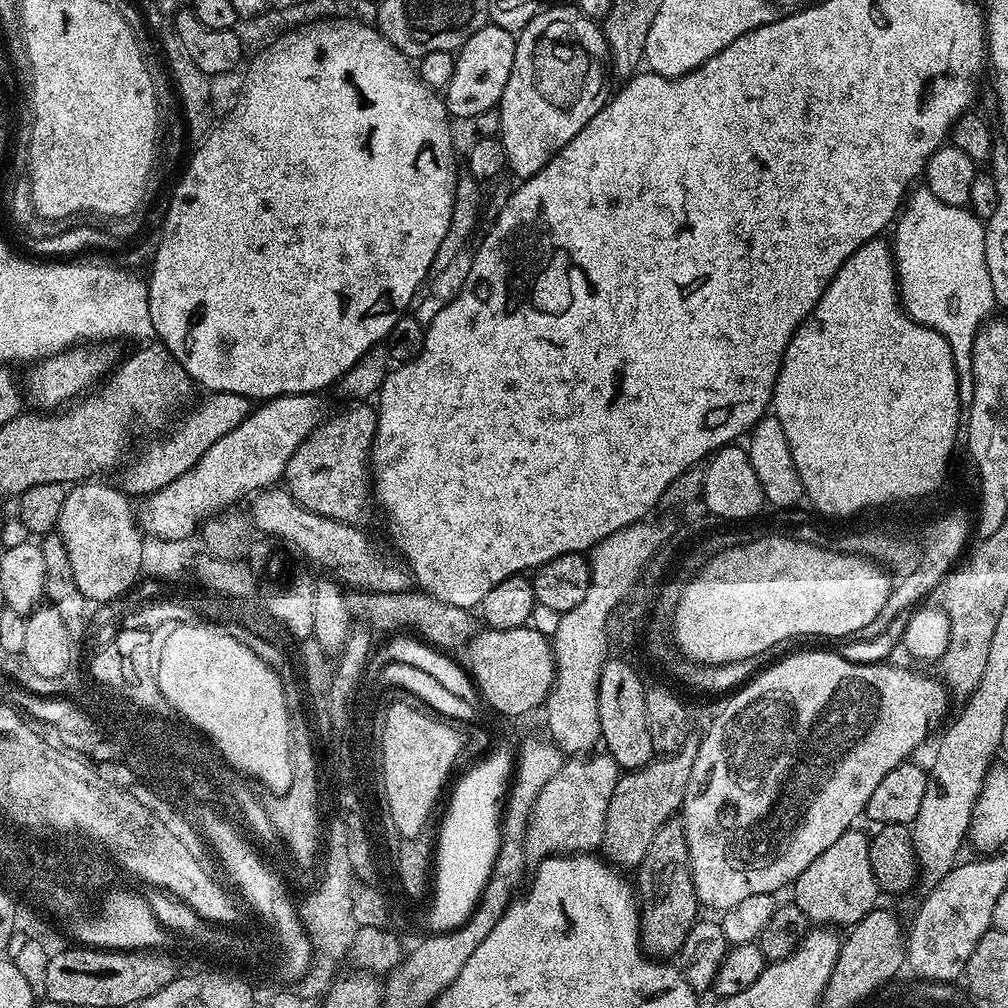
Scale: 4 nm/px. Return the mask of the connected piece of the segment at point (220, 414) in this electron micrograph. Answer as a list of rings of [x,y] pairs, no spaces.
[[[214,392],[205,397],[201,404],[193,403],[183,413],[185,416],[177,422],[176,429],[169,436],[161,435],[156,438],[161,440],[154,441],[128,469],[123,469],[124,477],[118,484],[129,497],[147,498],[152,493],[170,486],[170,482],[182,478],[182,474],[190,471],[198,462],[198,458],[202,458],[202,454],[206,454],[206,450],[210,450],[210,446],[218,442],[218,438],[230,434],[234,426],[238,426],[249,416],[250,400],[247,396],[233,392]]]

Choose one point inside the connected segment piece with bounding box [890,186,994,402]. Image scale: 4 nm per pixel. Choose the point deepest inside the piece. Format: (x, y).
(941, 274)

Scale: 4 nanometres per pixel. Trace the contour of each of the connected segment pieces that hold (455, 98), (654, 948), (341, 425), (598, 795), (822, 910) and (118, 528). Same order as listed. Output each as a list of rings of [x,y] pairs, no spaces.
[[[491,22],[466,38],[460,51],[455,53],[454,74],[442,96],[449,117],[471,121],[478,114],[499,105],[502,90],[506,90],[506,78],[510,78],[510,70],[514,66],[515,49],[516,36],[513,32]]]
[[[673,818],[654,834],[646,858],[634,872],[634,888],[638,893],[640,908],[639,944],[652,958],[672,958],[679,953],[690,930],[698,923],[696,911],[701,911],[700,899],[696,896],[690,858],[686,846],[684,821]]]
[[[356,402],[351,406],[353,408],[338,413],[333,420],[325,419],[320,427],[315,428],[302,442],[302,446],[294,450],[284,471],[283,483],[287,492],[306,510],[340,520],[343,524],[359,525],[360,520],[368,516],[368,500],[370,504],[370,457],[376,437],[376,408],[368,402]]]
[[[596,755],[569,759],[536,797],[524,844],[524,855],[529,861],[539,862],[557,854],[592,854],[603,845],[606,812],[622,769],[612,755]]]
[[[856,831],[844,832],[834,846],[822,850],[822,854],[818,854],[818,858],[814,858],[814,862],[810,862],[794,882],[794,902],[813,925],[851,926],[877,907],[878,889],[870,870],[869,837]]]
[[[76,484],[67,491],[56,532],[66,546],[78,590],[85,600],[103,604],[136,584],[142,572],[145,537],[132,525],[133,501],[119,487],[94,485]]]

